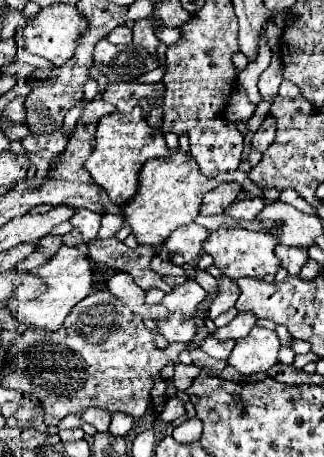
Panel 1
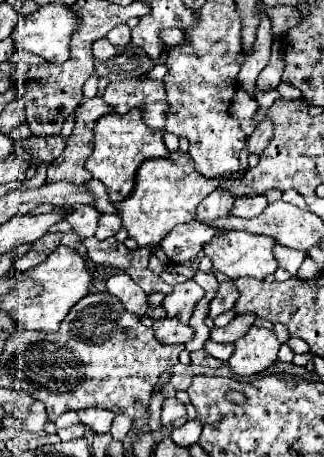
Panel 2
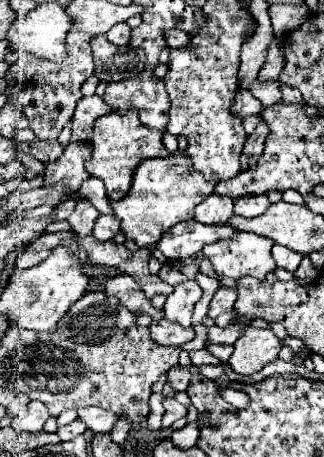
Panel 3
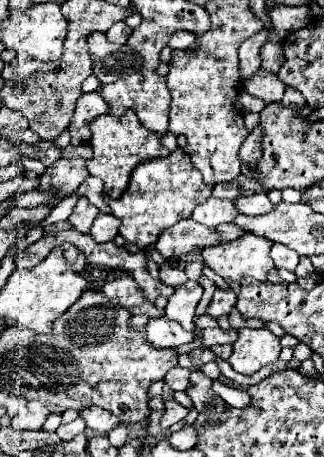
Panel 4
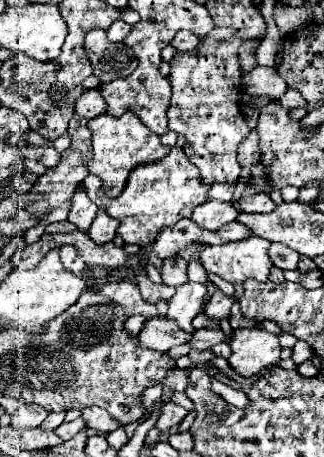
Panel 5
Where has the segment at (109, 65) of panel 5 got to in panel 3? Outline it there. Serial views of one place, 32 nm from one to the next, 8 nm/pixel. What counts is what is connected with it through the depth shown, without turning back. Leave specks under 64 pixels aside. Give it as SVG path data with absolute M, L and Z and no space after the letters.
M106 36L90 40L96 76L100 82L118 82L144 70L144 52L132 46L116 46Z

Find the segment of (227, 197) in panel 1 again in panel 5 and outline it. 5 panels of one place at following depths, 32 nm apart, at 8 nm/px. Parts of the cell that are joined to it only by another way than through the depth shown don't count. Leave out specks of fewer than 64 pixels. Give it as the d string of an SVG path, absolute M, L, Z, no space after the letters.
M208 200L192 212L192 220L210 232L220 230L224 224L236 220L236 216L238 210L232 206L232 202L220 202L220 200Z

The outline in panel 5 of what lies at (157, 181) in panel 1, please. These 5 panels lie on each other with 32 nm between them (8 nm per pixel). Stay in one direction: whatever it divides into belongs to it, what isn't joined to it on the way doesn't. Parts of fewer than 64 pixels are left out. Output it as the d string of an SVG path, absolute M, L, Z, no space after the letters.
M174 146L170 154L160 162L140 164L138 168L134 168L120 196L106 200L104 192L98 190L98 198L102 200L106 214L120 220L116 234L126 244L146 246L152 244L156 232L160 232L162 228L168 228L182 218L190 218L192 210L206 200L206 192L208 188L204 188L204 184L200 182L198 168L192 166L182 148Z

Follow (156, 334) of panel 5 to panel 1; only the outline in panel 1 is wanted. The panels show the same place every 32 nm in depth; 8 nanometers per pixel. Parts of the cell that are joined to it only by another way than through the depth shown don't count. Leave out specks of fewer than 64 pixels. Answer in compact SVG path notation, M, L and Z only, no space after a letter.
M168 316L164 320L156 322L158 334L164 336L168 342L190 342L196 334L196 326L190 320L178 318L178 316Z

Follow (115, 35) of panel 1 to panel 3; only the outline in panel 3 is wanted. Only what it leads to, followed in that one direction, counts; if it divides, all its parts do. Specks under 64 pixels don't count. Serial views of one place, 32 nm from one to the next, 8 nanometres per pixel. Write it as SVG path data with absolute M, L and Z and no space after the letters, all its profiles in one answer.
M126 22L114 24L114 28L106 32L106 38L108 38L112 44L124 46L124 44L128 44L128 40L130 40L130 26L128 26Z

